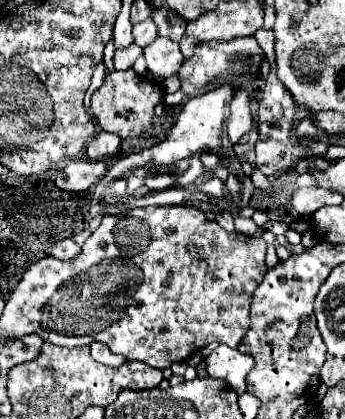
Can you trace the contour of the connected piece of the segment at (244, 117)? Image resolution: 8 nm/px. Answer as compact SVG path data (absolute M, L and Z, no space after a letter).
M242 86L236 92L236 98L232 100L230 106L230 120L228 120L228 136L230 142L236 144L240 140L240 136L244 136L246 132L252 130L254 120L252 120L252 112L250 112L250 90L246 86Z

